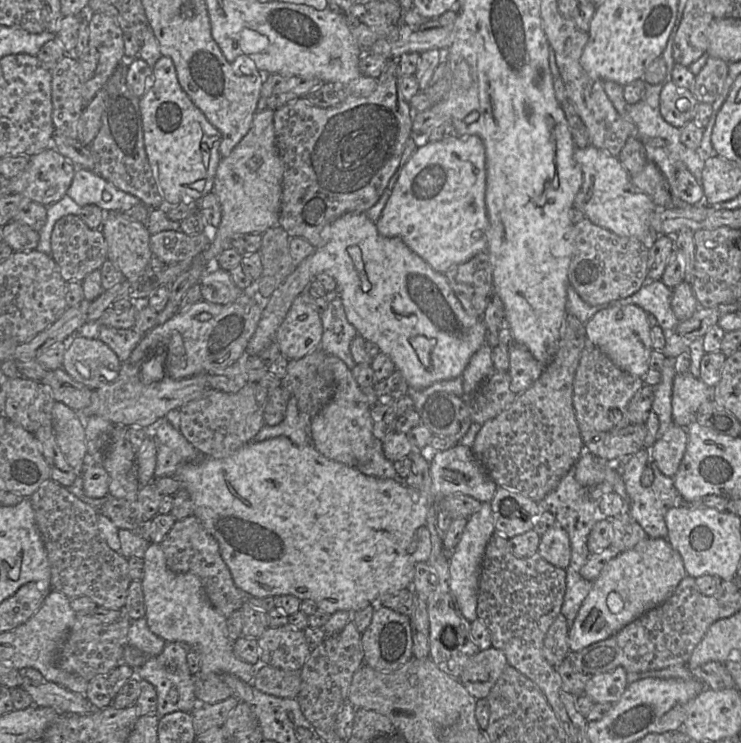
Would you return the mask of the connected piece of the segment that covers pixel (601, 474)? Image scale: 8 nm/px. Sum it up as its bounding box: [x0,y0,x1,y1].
[574,450,629,511]

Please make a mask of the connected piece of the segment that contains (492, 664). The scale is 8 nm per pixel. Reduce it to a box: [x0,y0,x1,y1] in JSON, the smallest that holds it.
[459,647,507,699]

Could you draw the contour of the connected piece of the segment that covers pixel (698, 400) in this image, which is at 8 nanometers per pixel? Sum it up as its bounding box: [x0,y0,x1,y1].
[672,371,713,428]

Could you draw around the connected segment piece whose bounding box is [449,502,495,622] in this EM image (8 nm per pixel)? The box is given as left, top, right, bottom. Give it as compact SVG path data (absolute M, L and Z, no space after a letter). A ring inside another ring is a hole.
M490 502L481 503L480 509L467 521L462 537L455 549L449 553L449 587L462 615L469 622L477 619L476 607L479 588L480 568L486 546L495 532Z

